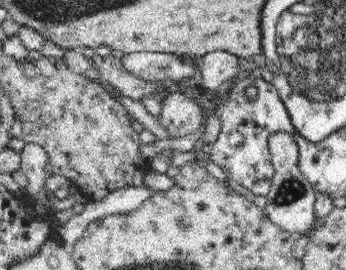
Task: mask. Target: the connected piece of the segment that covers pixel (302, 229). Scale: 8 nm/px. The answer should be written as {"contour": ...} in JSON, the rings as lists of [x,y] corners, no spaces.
{"contour":[[[277,132],[269,137],[274,175],[272,186],[266,195],[268,202],[264,208],[271,222],[281,230],[295,236],[309,235],[317,225],[315,213],[316,191],[309,180],[301,173],[298,166],[299,149],[293,135]]]}

